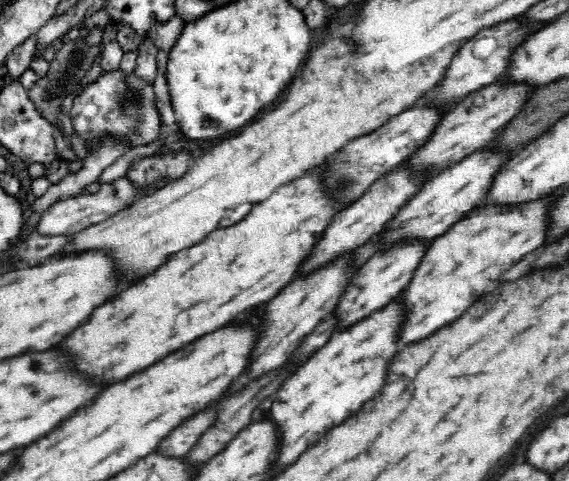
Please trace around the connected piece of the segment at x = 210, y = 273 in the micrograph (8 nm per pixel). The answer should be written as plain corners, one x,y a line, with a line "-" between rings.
319,166
281,187
267,200
254,203
251,212
237,224
217,228
199,244
175,252
171,260
167,260
155,274
143,278
139,284
119,292
113,300
95,308
87,324
75,328
59,344
59,350
69,356
73,370
79,376
87,376
87,380
97,386
117,384
127,376
143,372
145,368
157,364
165,356
181,350
205,334
217,332
243,311
259,303
267,303
278,295
295,278
299,263
311,252
331,217
343,210
326,196
327,189
320,180

